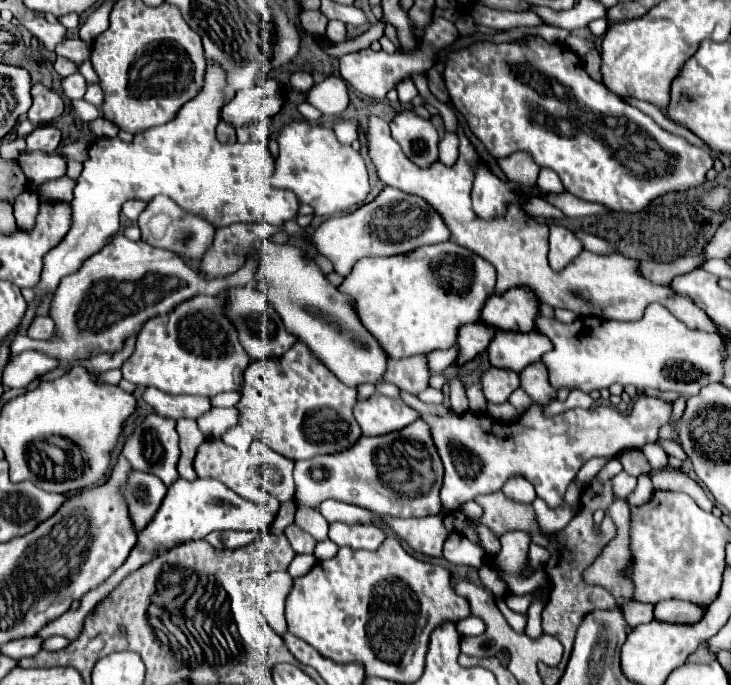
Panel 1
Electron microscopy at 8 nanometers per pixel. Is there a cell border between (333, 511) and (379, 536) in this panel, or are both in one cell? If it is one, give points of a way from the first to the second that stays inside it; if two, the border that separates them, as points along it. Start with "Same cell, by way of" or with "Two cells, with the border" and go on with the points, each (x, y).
Two cells, with the border (328, 525), (333, 524), (334, 522), (342, 522), (343, 524), (348, 525), (369, 525), (378, 521)

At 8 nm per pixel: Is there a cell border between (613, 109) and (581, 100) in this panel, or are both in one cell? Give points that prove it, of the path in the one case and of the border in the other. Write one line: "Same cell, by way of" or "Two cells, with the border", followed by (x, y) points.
Same cell, by way of (600, 101)

